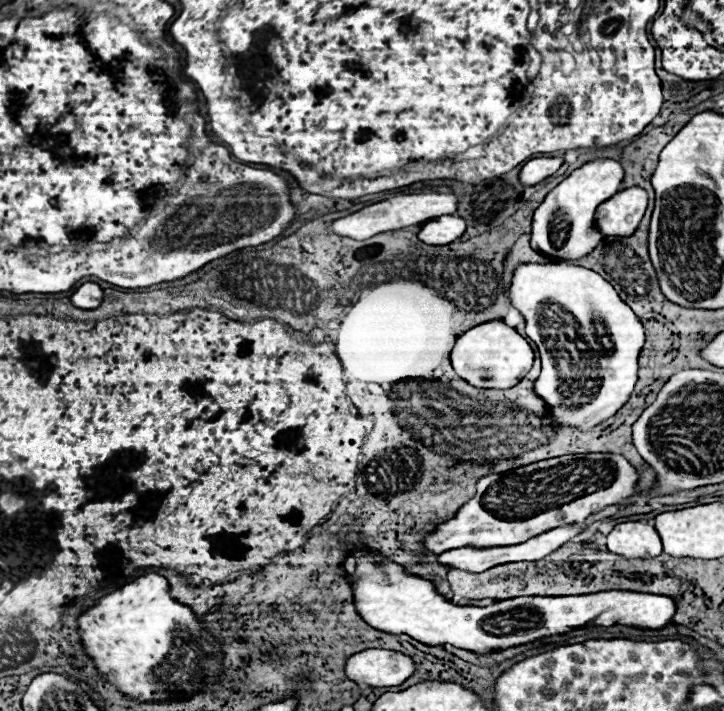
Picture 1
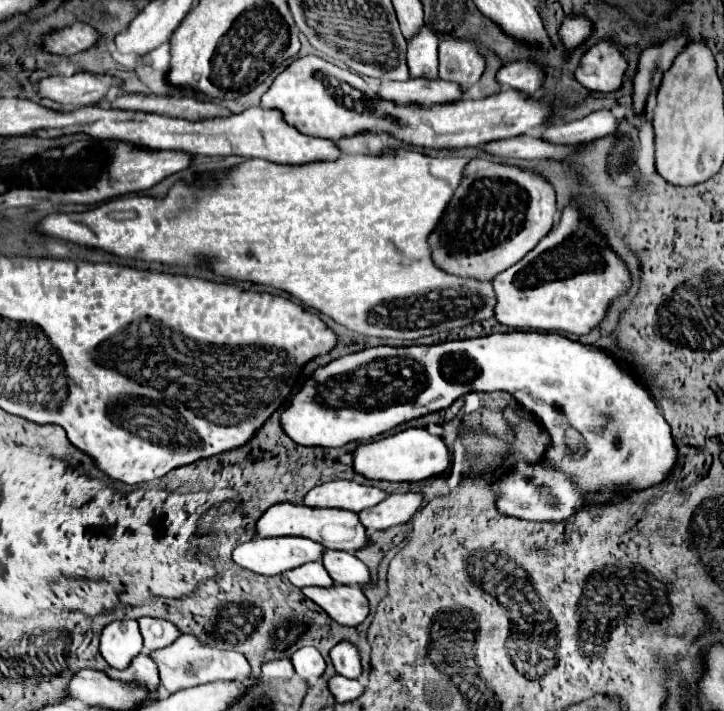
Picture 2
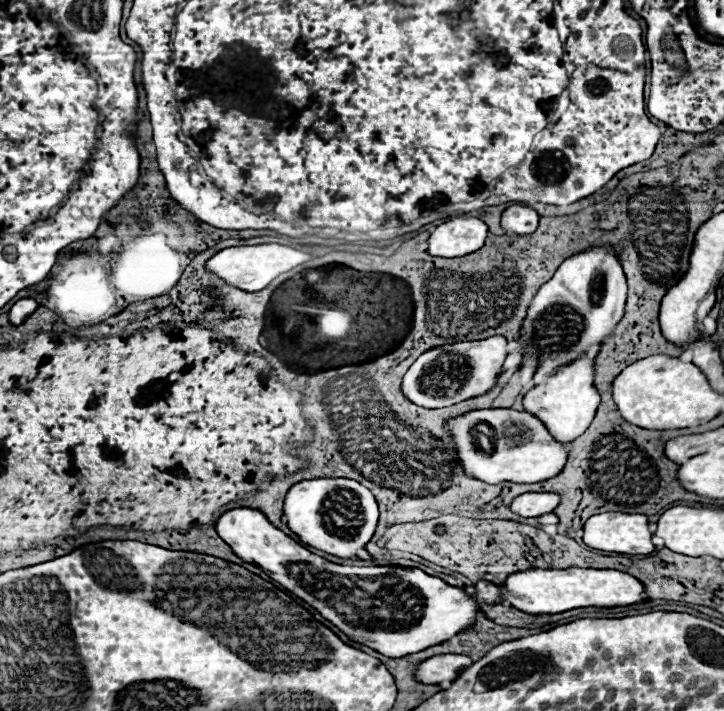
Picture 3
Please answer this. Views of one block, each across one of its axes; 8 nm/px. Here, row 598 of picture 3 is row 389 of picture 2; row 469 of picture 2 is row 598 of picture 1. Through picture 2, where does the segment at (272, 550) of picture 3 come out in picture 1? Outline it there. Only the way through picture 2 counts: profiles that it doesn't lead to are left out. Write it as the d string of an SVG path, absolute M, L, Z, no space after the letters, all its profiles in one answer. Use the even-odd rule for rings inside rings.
M358 544L350 548L346 558L356 562L354 572L346 574L346 578L354 592L356 610L366 624L380 628L382 632L408 632L408 636L424 644L452 644L476 654L528 644L542 636L564 634L592 620L596 626L628 624L658 630L664 628L676 614L672 598L632 590L604 590L578 596L520 596L500 600L492 606L456 606L444 596L438 596L430 580L410 574L404 566L388 560L368 546Z

